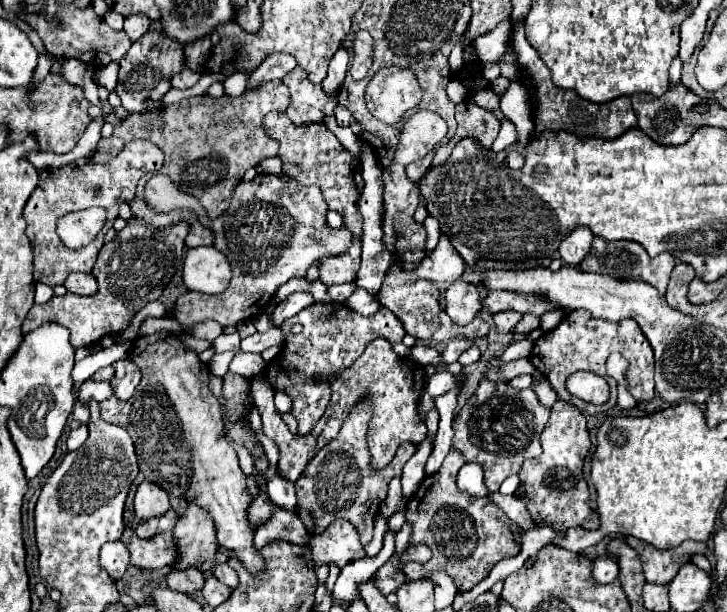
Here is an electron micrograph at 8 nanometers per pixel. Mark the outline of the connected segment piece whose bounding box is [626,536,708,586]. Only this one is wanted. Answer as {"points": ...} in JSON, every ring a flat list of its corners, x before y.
{"points":[[628,536,626,542,628,542,628,546,636,548,640,552,646,582,662,584,662,586,670,584,672,578,676,576,676,572,684,564,688,564,692,560,692,556,706,554,706,550,708,550,706,544,696,544,692,540,688,540,688,544,680,544,680,548,672,548,668,552,660,552,634,536]]}

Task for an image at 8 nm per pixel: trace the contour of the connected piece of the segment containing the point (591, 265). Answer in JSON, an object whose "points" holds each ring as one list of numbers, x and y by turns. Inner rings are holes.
{"points":[[596,236,594,242,592,242,592,248,588,252,588,256,580,264,580,270,582,272,606,274,606,276,614,276,614,278,620,278,620,280,642,280,642,282,652,284,660,292,660,296,664,296,674,264,676,264,676,260,672,258,670,252,662,252,656,258,650,258,648,252,638,242,632,242,632,240,608,242,608,240]]}

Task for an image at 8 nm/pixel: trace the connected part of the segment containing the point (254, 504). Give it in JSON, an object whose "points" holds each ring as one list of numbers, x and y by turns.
{"points":[[258,494,252,498,250,506,248,506,248,522,254,530,258,530,260,526,264,526,280,508,266,496,266,494]]}

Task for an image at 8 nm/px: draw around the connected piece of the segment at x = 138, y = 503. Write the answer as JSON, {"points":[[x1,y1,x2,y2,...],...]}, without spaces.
{"points":[[142,482,138,486,136,496,134,496,134,514,140,520,162,516,168,508,170,508,170,498,160,486,152,482]]}

